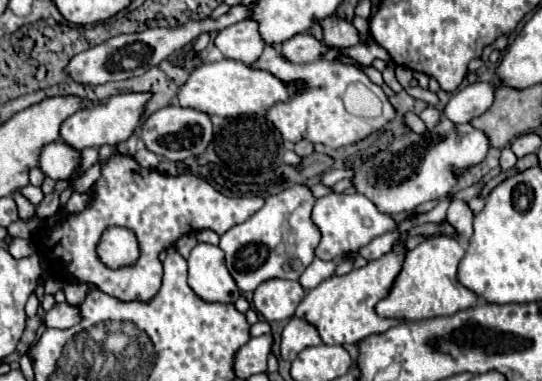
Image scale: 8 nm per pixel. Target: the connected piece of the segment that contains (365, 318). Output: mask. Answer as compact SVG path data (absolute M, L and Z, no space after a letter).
M396 245L392 253L384 255L378 261L370 261L362 269L354 269L342 277L332 275L330 279L322 281L318 287L310 289L302 297L294 317L314 325L324 345L356 343L372 333L384 333L384 329L398 325L400 321L388 321L384 317L378 317L374 305L376 301L380 301L380 297L384 297L384 293L388 293L388 285L392 285L392 277L396 277L396 269L400 269L400 261L404 261L404 253L406 247Z

